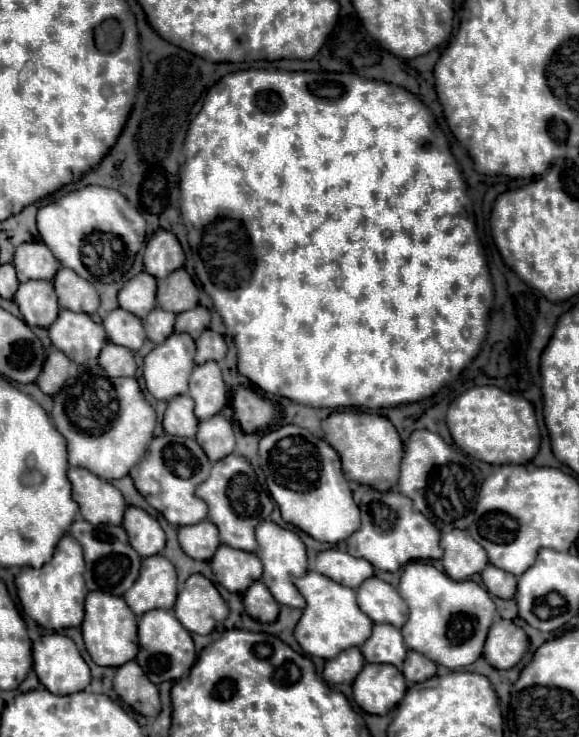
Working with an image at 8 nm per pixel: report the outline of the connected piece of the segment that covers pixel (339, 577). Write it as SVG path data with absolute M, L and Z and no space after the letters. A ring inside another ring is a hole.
M327 549L317 555L317 565L315 569L335 583L347 585L351 589L357 589L367 577L373 575L371 563L365 559L357 559L345 551L339 549Z

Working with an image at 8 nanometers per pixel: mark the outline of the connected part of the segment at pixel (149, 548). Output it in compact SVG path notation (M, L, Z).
M127 507L123 517L123 529L131 539L131 547L135 547L141 557L157 555L165 547L165 533L161 525L139 507Z

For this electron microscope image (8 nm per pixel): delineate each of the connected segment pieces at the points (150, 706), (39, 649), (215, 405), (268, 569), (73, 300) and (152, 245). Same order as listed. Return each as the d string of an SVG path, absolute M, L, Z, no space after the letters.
M129 661L121 667L117 667L117 675L113 679L115 693L133 707L139 715L145 717L157 717L161 711L159 701L159 689L153 685L147 675L143 675L143 669L139 663Z
M45 633L41 639L33 643L33 669L39 681L55 695L71 695L83 691L91 683L89 665L81 657L73 639L61 633Z
M207 361L193 369L189 379L189 395L195 401L197 419L209 419L225 407L227 389L215 361Z
M273 521L259 523L259 527L255 527L255 535L257 535L257 543L259 543L257 555L259 555L261 563L263 563L263 577L261 577L261 581L267 585L267 589L277 599L277 603L301 609L303 607L303 597L299 595L297 587L291 581L293 577L305 575L305 571L307 571L307 555L305 555L305 547L303 547L301 539L293 531L281 529Z
M59 269L55 275L55 293L59 295L59 307L75 313L95 313L99 307L97 289L71 269Z
M165 229L155 231L143 253L145 271L155 279L165 279L171 271L183 267L183 263L185 255L177 237Z

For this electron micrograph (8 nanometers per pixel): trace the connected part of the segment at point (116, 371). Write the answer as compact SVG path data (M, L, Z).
M107 341L107 345L103 347L99 365L105 369L107 377L131 377L137 371L133 353L127 347L119 347L111 341Z

